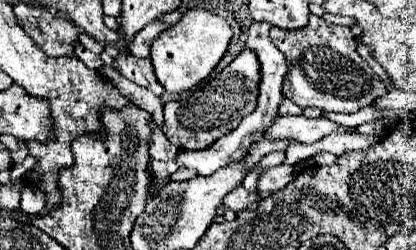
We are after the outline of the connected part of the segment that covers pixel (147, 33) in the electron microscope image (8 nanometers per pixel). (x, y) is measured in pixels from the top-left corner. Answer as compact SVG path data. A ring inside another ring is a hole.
M155 20L155 22L149 24L149 26L145 26L145 30L141 30L141 32L135 34L133 42L127 46L127 52L129 52L131 56L137 56L137 58L147 58L147 56L149 56L151 42L153 42L165 28L169 28L169 26L163 24L163 22L159 22L159 20Z

